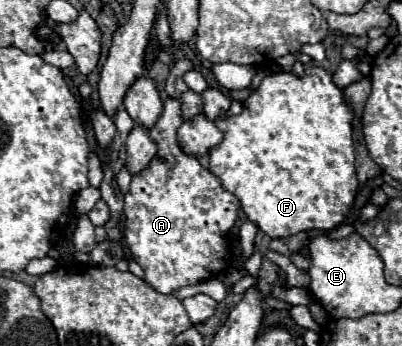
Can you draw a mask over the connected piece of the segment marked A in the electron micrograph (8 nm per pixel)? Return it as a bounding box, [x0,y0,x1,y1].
[124,99,238,293]

